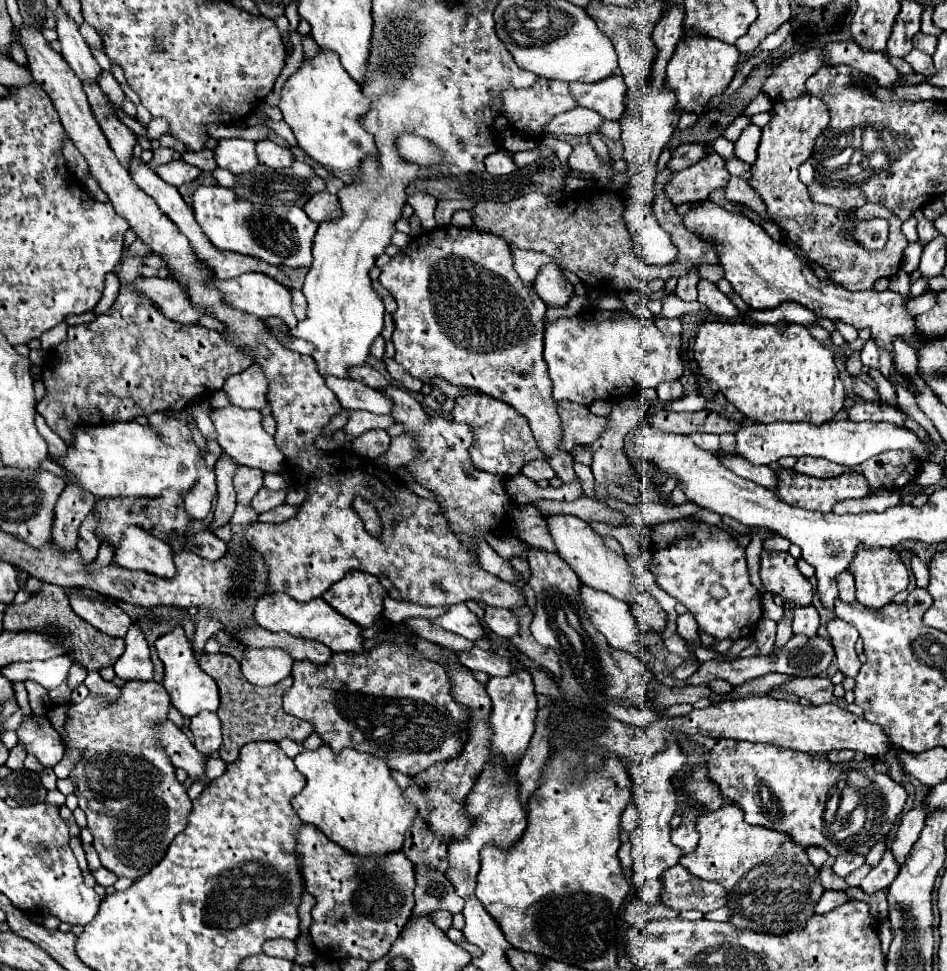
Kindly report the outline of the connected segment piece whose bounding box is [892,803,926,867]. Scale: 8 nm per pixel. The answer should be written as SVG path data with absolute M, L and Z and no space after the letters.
M918 803L914 805L912 811L908 811L904 817L902 817L902 823L898 827L898 835L896 835L896 841L892 845L892 853L894 853L894 859L898 863L898 867L902 867L902 863L906 861L908 853L912 851L912 845L918 841L920 837L920 831L924 827L924 819L926 819L926 813L924 813L924 803Z

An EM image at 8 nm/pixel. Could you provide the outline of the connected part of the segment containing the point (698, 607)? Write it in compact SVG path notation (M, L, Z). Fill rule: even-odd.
M702 521L694 523L694 531L690 535L680 535L666 549L652 553L650 571L656 575L656 583L668 595L672 595L678 603L686 605L686 609L694 615L698 625L706 633L710 633L712 637L716 637L716 639L732 639L732 641L754 637L756 627L758 627L758 623L762 619L760 593L750 583L744 547L738 545L736 535L732 531L702 523Z

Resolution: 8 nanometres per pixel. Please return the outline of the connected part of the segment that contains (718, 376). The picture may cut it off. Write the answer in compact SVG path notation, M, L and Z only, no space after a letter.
M710 321L696 335L694 359L702 375L752 423L780 419L822 425L844 403L844 387L838 379L832 351L826 351L804 325Z

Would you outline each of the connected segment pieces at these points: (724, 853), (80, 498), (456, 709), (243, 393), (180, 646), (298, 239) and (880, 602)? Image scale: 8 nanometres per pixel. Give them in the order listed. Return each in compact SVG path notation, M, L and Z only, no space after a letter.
M726 803L716 811L704 811L696 819L696 831L700 835L698 845L692 853L680 857L680 865L684 865L698 879L720 883L728 889L728 907L734 911L730 923L740 929L754 929L764 933L782 935L784 931L792 931L792 927L804 923L810 915L814 915L814 905L824 893L818 881L818 869L808 861L808 855L802 847L796 847L788 835L780 835L778 831L768 831L766 827L752 827L744 819L744 813L734 803Z
M68 483L56 503L56 521L54 521L54 541L60 551L70 553L76 549L78 527L90 515L96 497L92 493L82 491L76 483Z
M382 627L378 637L384 637L384 643L378 643L374 649L362 653L334 653L324 665L310 661L296 661L292 667L294 683L284 693L284 711L308 721L314 731L320 735L332 751L342 751L346 747L360 753L370 753L382 759L390 769L396 769L404 775L416 775L430 767L432 763L446 761L460 753L460 723L466 727L466 711L454 703L450 695L450 683L446 671L414 649L410 643L392 643L388 639L392 627Z
M252 365L246 371L238 375L230 375L222 387L230 399L232 405L238 405L242 409L264 409L268 405L266 399L266 379L264 373Z
M177 626L172 633L162 635L156 641L156 649L158 649L158 657L164 663L164 689L168 691L172 705L184 715L184 717L194 717L200 711L216 711L220 705L219 689L216 687L216 681L206 675L194 653L192 653L192 645L186 639L182 627Z
M202 185L194 193L194 213L208 239L222 251L236 251L242 255L258 257L270 265L286 265L294 269L308 269L312 263L310 251L318 223L308 219L300 207L252 205L248 201L236 199L236 195L232 195L232 191L226 187Z
M894 549L860 551L848 567L856 575L856 599L880 609L908 587L908 571Z

